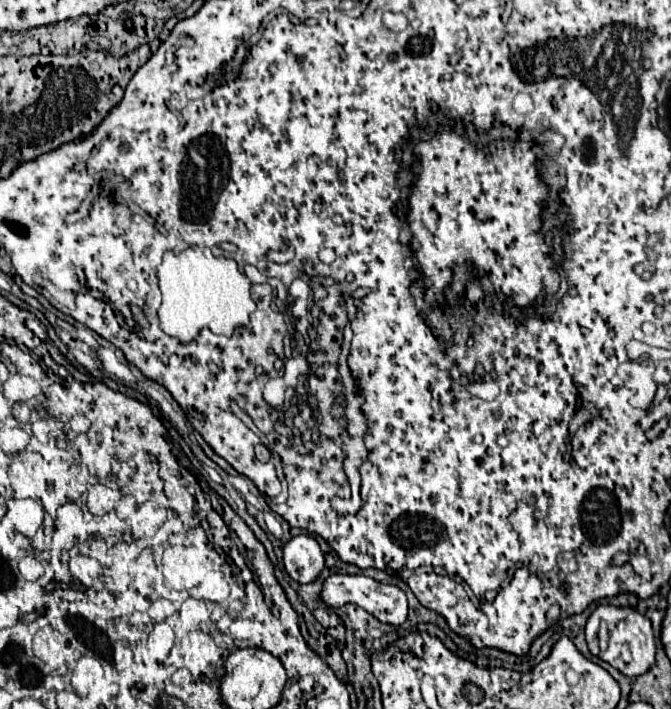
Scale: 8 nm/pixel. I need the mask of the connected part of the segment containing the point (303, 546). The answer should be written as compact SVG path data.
M293 536L283 546L283 564L289 576L299 584L309 584L319 578L325 568L323 552L313 536Z

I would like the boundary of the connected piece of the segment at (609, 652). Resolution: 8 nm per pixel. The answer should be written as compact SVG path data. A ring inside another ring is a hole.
M597 606L597 610L587 620L585 634L587 634L587 644L591 654L609 662L613 668L617 668L625 676L641 676L647 670L651 670L651 666L655 664L655 638L653 638L651 622L631 608ZM601 624L607 624L607 632L609 632L609 642L605 650L601 650L599 646Z

